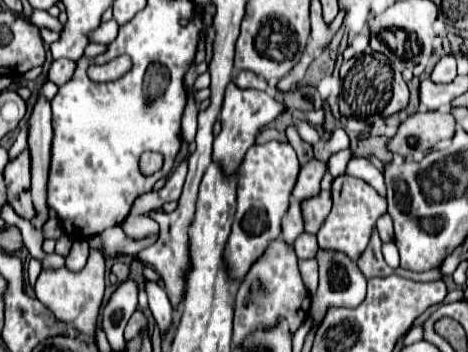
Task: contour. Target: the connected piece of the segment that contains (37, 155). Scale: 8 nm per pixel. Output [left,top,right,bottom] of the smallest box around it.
[28,99,52,227]

